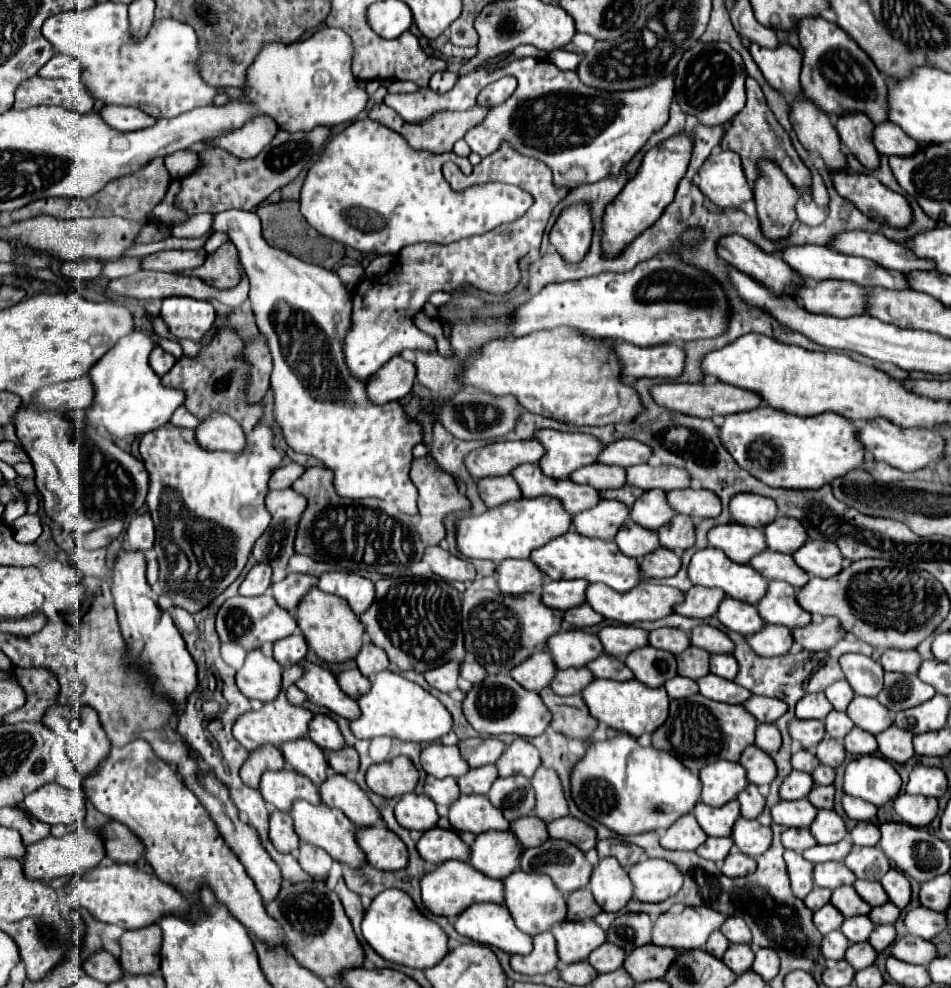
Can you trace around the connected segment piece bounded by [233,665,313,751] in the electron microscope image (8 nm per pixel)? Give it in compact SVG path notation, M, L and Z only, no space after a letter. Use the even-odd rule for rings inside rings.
M287 665L283 669L283 685L281 685L281 693L277 695L277 699L265 703L259 711L247 711L243 715L237 717L237 723L233 725L233 737L247 749L251 751L253 747L261 747L261 743L273 743L273 745L281 745L285 741L291 739L299 739L307 735L307 725L309 719L313 717L313 713L305 707L295 707L287 701L287 687L293 685L297 679L301 677L301 667L297 665Z

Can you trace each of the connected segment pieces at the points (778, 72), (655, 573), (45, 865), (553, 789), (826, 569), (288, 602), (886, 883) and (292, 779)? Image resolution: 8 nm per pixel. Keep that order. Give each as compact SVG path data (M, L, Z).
M749 43L749 53L771 87L779 89L787 99L791 99L793 93L801 93L801 55L795 47L779 43L775 49L767 49L757 43Z
M657 547L655 551L647 553L641 561L641 573L645 577L655 577L655 579L663 579L663 577L671 577L679 571L681 567L681 557L677 553L673 553L671 549L663 549Z
M79 825L73 833L67 833L63 837L45 837L33 845L27 845L25 857L23 857L23 873L31 881L45 881L57 877L71 877L71 875L83 875L89 867L99 865L99 861L105 857L105 847L101 841L101 835Z
M539 767L531 777L531 785L535 789L535 817L549 823L569 813L561 783L553 769Z
M807 539L805 545L793 553L793 559L803 571L815 577L833 577L843 567L839 547L831 541Z
M289 573L283 581L271 585L271 595L277 599L277 605L283 607L285 611L293 613L301 597L315 585L313 575L303 575L303 573Z
M889 869L881 877L881 885L883 885L885 893L889 895L891 903L895 903L899 909L907 907L907 903L911 899L911 887L909 887L909 881L905 879L905 875L901 875L895 869Z
M285 767L281 771L265 771L261 775L259 791L263 799L275 805L279 811L289 811L293 799L305 799L309 803L321 803L317 787L297 771Z

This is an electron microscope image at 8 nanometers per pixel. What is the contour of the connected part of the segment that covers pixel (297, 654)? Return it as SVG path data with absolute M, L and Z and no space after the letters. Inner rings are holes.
M293 633L285 639L279 639L273 645L273 657L277 659L279 665L287 663L299 663L307 653L307 641L301 633Z

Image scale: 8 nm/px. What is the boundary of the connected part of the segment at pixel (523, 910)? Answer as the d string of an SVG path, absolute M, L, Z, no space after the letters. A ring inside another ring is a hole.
M517 869L503 879L503 893L505 893L503 903L509 909L515 925L531 937L541 931L549 931L553 923L561 923L565 919L565 897L557 891L549 875L525 873Z

